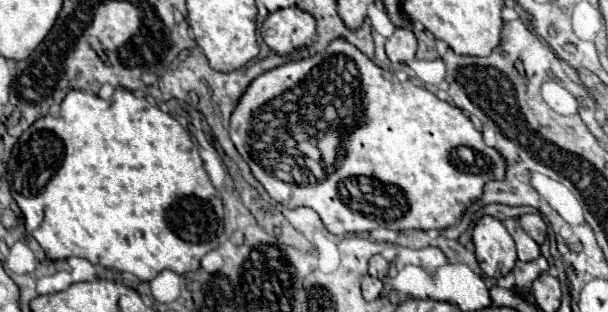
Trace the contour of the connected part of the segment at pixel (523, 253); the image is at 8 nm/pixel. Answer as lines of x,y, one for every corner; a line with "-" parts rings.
506,219
504,227
512,235
512,239
516,241
516,249
518,249
518,259
520,261
534,261
534,259
540,257
538,243
532,237
526,235
526,231
520,227
518,219

